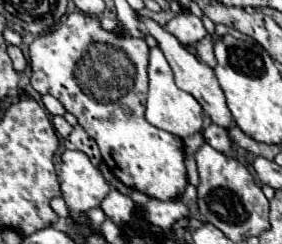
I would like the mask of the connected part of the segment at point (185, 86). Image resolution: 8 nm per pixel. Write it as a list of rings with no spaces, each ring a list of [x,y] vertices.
[[[141,19],[141,21],[147,25],[149,33],[159,41],[161,51],[165,53],[165,57],[167,57],[173,73],[175,73],[175,83],[177,83],[177,87],[183,89],[183,91],[187,91],[187,93],[191,93],[191,95],[199,101],[199,105],[203,107],[205,115],[209,115],[209,119],[211,119],[215,125],[219,125],[219,127],[223,127],[223,129],[229,129],[229,127],[233,125],[233,117],[231,117],[231,113],[227,113],[227,103],[225,103],[223,91],[219,89],[219,83],[215,81],[215,75],[211,73],[211,67],[209,67],[207,63],[201,63],[193,53],[189,53],[183,45],[179,45],[179,41],[175,41],[175,37],[171,37],[159,23],[155,23],[155,21],[151,21],[151,19]]]

